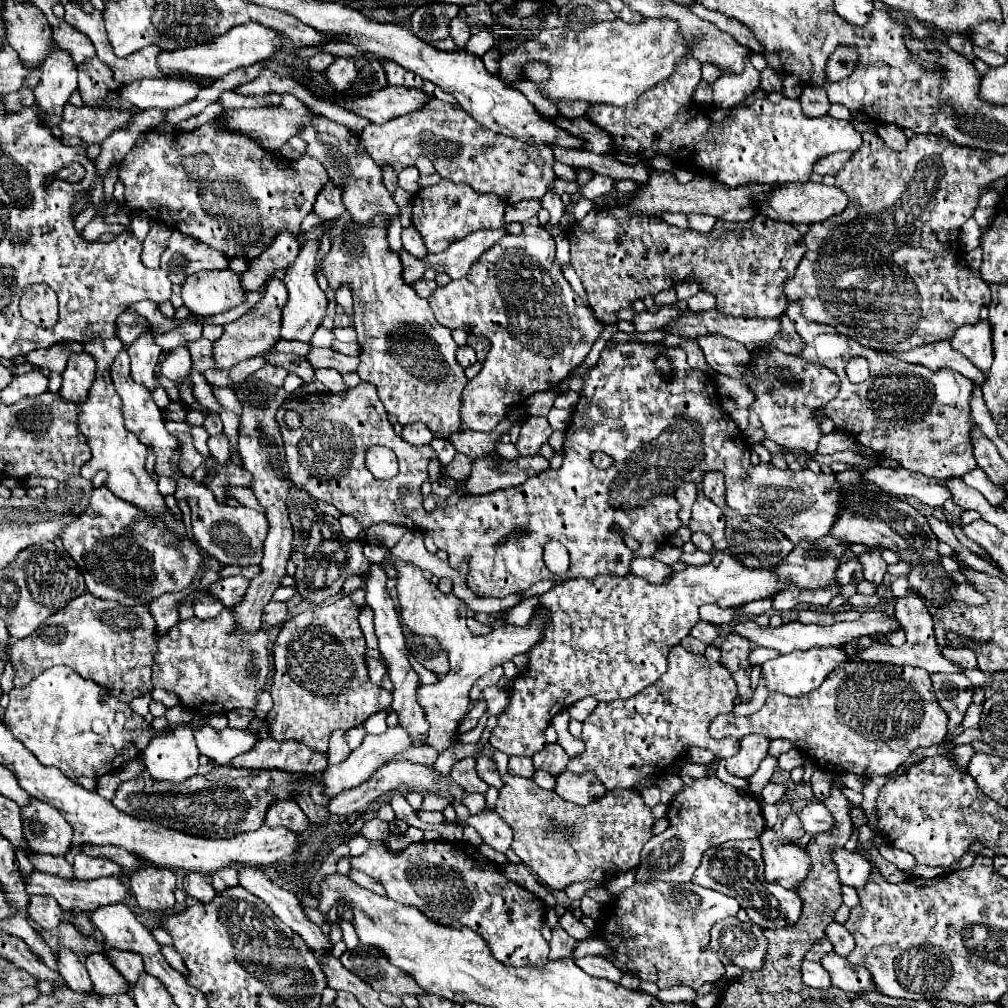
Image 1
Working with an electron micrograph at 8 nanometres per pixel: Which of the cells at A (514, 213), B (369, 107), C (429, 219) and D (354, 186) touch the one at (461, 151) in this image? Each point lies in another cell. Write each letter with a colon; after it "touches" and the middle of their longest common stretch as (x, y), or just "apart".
A: touches (522, 200)
B: touches (401, 115)
C: touches (475, 189)
D: touches (367, 151)

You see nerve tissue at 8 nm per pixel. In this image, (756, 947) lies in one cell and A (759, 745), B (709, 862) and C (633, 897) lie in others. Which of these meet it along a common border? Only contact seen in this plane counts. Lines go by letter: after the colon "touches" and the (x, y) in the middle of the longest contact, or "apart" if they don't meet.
A: apart
B: touches (756, 924)
C: touches (709, 943)

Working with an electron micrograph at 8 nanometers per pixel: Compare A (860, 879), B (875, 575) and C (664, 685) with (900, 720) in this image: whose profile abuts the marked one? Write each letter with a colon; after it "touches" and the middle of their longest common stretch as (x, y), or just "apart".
A: apart
B: apart
C: touches (721, 737)

